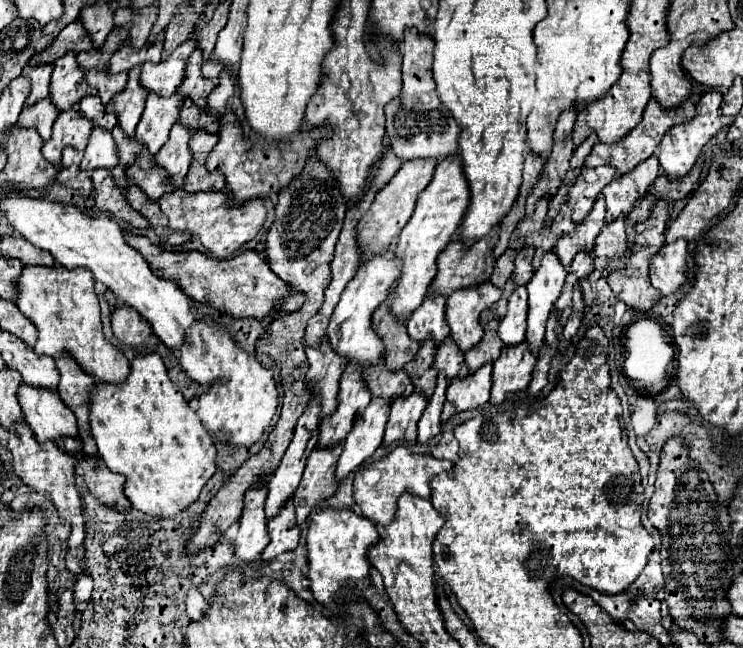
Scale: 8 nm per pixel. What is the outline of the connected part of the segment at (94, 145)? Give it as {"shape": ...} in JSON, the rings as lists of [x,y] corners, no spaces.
{"shape":[[[93,127],[89,145],[85,149],[85,157],[81,161],[83,171],[93,171],[97,167],[113,169],[117,165],[117,145],[107,129]]]}

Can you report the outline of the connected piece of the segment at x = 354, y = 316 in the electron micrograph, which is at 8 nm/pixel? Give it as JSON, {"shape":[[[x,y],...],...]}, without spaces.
{"shape":[[[387,247],[387,251],[379,251],[377,255],[363,261],[355,277],[347,283],[341,295],[341,301],[337,303],[333,311],[327,333],[329,333],[329,341],[333,349],[341,353],[349,363],[355,361],[361,367],[369,367],[369,365],[375,365],[377,359],[381,357],[385,347],[373,329],[371,317],[373,317],[373,311],[385,301],[391,285],[397,281],[399,275],[401,275],[401,259],[397,259],[393,247]]]}

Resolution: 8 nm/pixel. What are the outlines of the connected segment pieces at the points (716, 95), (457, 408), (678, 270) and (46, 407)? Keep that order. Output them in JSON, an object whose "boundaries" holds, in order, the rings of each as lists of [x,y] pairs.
{"boundaries":[[[[717,89],[707,91],[697,103],[697,115],[685,123],[677,125],[677,127],[671,127],[671,131],[667,131],[663,135],[663,139],[659,143],[659,165],[661,165],[661,171],[665,175],[669,175],[671,179],[679,179],[691,171],[703,145],[721,131],[721,119],[719,119],[721,101],[723,101],[721,91],[717,91]]],[[[491,363],[479,367],[479,371],[469,373],[463,379],[453,379],[447,387],[447,401],[443,407],[443,423],[461,411],[477,409],[489,401],[491,391]]],[[[687,241],[665,243],[649,263],[649,279],[661,295],[671,295],[687,283]]],[[[21,383],[17,389],[17,399],[23,409],[25,421],[37,435],[39,443],[55,441],[59,443],[63,435],[77,435],[77,419],[55,389],[31,387]]]]}

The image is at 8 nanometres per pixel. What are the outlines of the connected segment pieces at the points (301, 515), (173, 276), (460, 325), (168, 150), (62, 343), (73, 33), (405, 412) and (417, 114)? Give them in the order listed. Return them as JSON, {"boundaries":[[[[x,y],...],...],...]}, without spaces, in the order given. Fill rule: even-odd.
{"boundaries":[[[[343,445],[315,447],[313,453],[309,455],[303,479],[293,497],[299,525],[305,523],[313,507],[317,507],[323,499],[331,497],[333,491],[337,489],[335,467],[337,467],[337,459],[341,457],[341,451]]],[[[123,231],[123,233],[125,233],[127,245],[137,249],[159,277],[175,281],[181,287],[181,291],[189,295],[193,301],[199,301],[213,309],[229,313],[231,317],[261,319],[261,317],[271,315],[273,307],[277,305],[281,305],[281,311],[297,311],[301,303],[305,301],[305,297],[301,297],[301,293],[291,291],[291,287],[287,287],[287,283],[283,283],[269,269],[269,263],[261,259],[255,251],[245,251],[231,259],[219,261],[213,257],[207,257],[201,251],[163,251],[143,235],[135,235],[129,231]]],[[[491,281],[449,295],[445,317],[451,327],[451,337],[457,341],[461,351],[475,347],[475,343],[483,339],[483,327],[479,325],[479,315],[481,311],[489,309],[495,301],[499,301],[499,297],[501,289],[495,287]]],[[[175,123],[171,127],[169,141],[161,147],[161,151],[155,157],[155,161],[169,173],[169,179],[175,187],[183,187],[185,175],[191,165],[189,139],[191,139],[191,131],[181,123]]],[[[23,265],[21,277],[15,285],[15,305],[33,321],[39,331],[37,343],[33,347],[37,355],[59,357],[61,353],[71,353],[81,369],[95,375],[95,379],[121,383],[129,375],[129,359],[115,345],[105,341],[99,319],[99,299],[95,295],[93,283],[93,275],[87,269]]],[[[73,21],[69,23],[59,35],[57,39],[47,47],[43,49],[41,53],[33,55],[31,59],[31,65],[41,65],[41,63],[55,63],[61,55],[65,55],[65,51],[89,51],[93,49],[93,43],[91,43],[91,37],[89,33],[83,29],[83,23],[81,21]]],[[[413,391],[409,397],[399,397],[391,405],[391,415],[385,429],[385,445],[393,441],[414,443],[417,439],[417,421],[427,407],[427,397],[421,391]]],[[[415,27],[405,29],[403,37],[403,87],[401,93],[385,107],[387,135],[393,153],[401,161],[423,159],[423,157],[447,157],[457,153],[461,127],[451,115],[451,111],[439,101],[435,91],[435,81],[431,73],[433,63],[433,39],[419,33]]]]}

